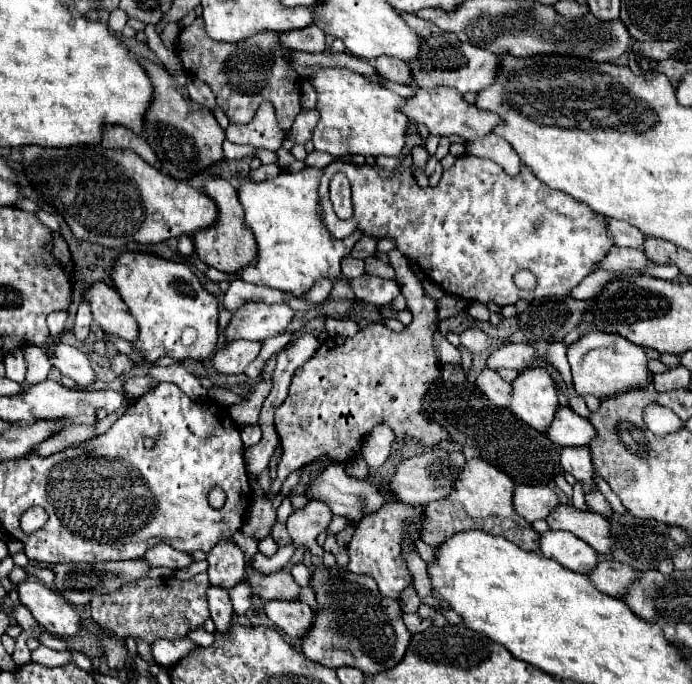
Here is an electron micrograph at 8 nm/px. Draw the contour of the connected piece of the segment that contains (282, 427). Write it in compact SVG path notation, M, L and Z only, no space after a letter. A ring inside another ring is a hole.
M391 250L389 260L391 260L391 266L395 268L397 284L401 284L401 294L405 296L407 306L413 308L413 322L409 326L405 326L401 332L393 332L389 328L377 328L377 324L371 324L365 330L359 330L351 338L349 336L327 338L319 346L315 356L311 360L307 360L301 368L297 368L295 376L291 380L291 386L289 386L287 400L275 410L275 430L279 434L283 456L281 456L281 462L277 468L277 480L271 484L271 490L265 494L267 498L273 498L279 494L285 478L293 470L303 468L321 456L327 456L333 462L353 460L353 456L355 456L353 450L355 450L355 446L361 444L361 436L365 438L377 422L387 422L393 428L393 432L397 436L393 450L401 450L403 446L399 446L399 442L407 442L407 440L417 440L419 444L427 444L427 446L449 440L445 436L445 430L439 424L433 424L431 420L427 420L421 414L423 394L427 392L429 384L439 378L439 362L435 358L433 340L431 340L431 336L439 324L437 302L425 292L421 278L411 272L409 260L405 260L405 256L401 256L401 252Z

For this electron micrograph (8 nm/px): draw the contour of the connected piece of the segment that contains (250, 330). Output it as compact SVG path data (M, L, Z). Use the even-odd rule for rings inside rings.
M249 302L233 314L229 326L223 332L225 342L233 340L265 342L267 338L281 334L289 326L293 314L295 314L293 308L289 308L287 304L269 306L269 304Z

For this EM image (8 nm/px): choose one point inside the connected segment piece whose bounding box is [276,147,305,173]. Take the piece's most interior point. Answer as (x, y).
(286, 161)

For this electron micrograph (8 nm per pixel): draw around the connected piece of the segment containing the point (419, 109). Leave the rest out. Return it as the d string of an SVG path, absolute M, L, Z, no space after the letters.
M433 86L431 90L421 90L419 88L415 92L415 96L407 98L407 102L399 110L407 118L417 120L419 124L425 124L431 134L439 134L439 136L457 134L465 140L481 140L483 136L487 136L493 130L493 126L497 126L501 122L499 116L467 104L463 100L463 96L457 94L455 88L449 88L449 86Z

